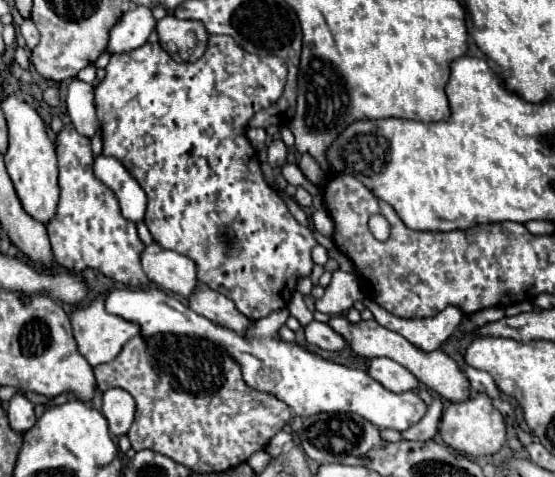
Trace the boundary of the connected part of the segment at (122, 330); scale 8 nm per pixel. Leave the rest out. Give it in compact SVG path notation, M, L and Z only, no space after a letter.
M106 291L100 293L96 299L92 299L86 305L74 307L70 313L70 323L74 329L74 337L78 343L78 351L82 353L82 357L90 363L90 365L100 365L100 363L108 363L110 359L114 359L118 355L118 351L124 347L126 341L130 341L134 335L140 333L138 323L126 321L118 315L112 315L106 311L104 307L106 303Z

